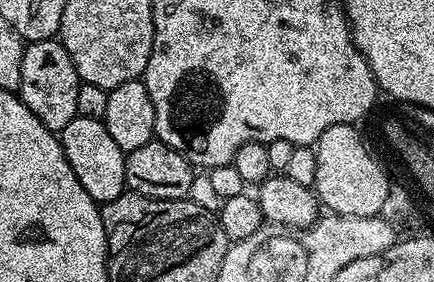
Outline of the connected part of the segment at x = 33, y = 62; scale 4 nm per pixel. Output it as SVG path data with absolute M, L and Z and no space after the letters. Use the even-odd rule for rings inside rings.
M59 39L34 40L22 54L22 82L18 89L20 101L38 117L51 132L60 133L77 114L78 86L81 78L76 73L70 54Z

